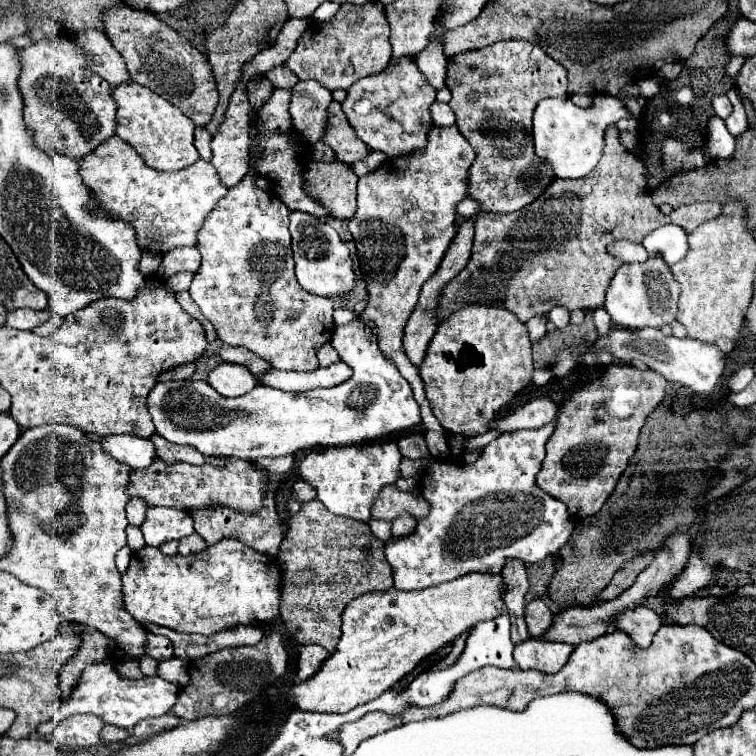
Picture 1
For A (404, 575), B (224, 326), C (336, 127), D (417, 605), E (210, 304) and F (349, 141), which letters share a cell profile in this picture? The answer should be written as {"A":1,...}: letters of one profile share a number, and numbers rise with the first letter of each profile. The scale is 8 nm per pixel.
{"A":1,"B":2,"C":3,"D":4,"E":2,"F":3}

